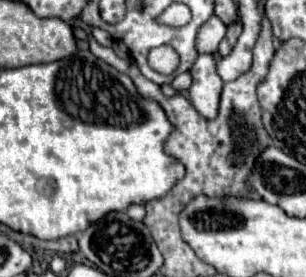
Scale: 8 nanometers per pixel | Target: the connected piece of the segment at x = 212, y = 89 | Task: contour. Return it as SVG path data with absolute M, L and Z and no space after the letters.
M200 54L194 66L190 68L190 74L192 74L192 86L188 88L188 98L192 106L206 120L214 120L218 116L220 92L222 92L222 80L216 74L216 56Z

